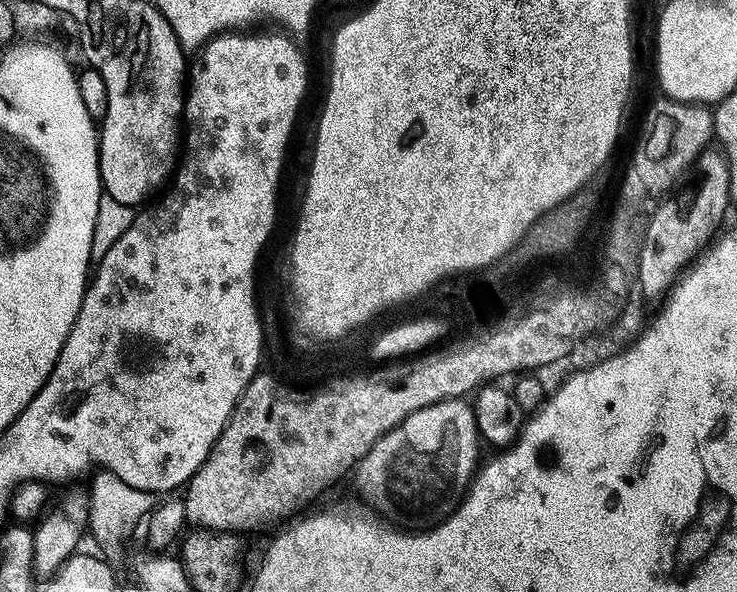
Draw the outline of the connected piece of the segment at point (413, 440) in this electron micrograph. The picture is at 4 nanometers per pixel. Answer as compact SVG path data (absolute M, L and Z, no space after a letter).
M463 399L443 400L420 408L398 426L391 428L385 436L376 439L372 449L358 461L354 469L356 488L364 495L365 502L369 504L367 507L373 513L396 526L435 526L456 509L478 471L476 459L480 456L480 444L482 445L482 437L476 431L473 405L464 403Z

